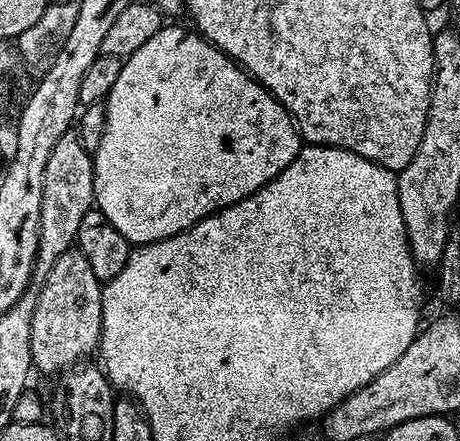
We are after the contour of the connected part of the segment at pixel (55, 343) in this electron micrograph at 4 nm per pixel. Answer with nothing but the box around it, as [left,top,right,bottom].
[32,247,102,373]

